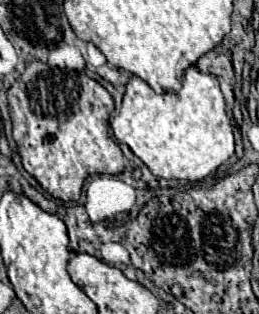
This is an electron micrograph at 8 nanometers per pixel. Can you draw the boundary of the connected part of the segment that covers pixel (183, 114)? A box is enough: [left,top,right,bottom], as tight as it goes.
[111,66,235,180]

